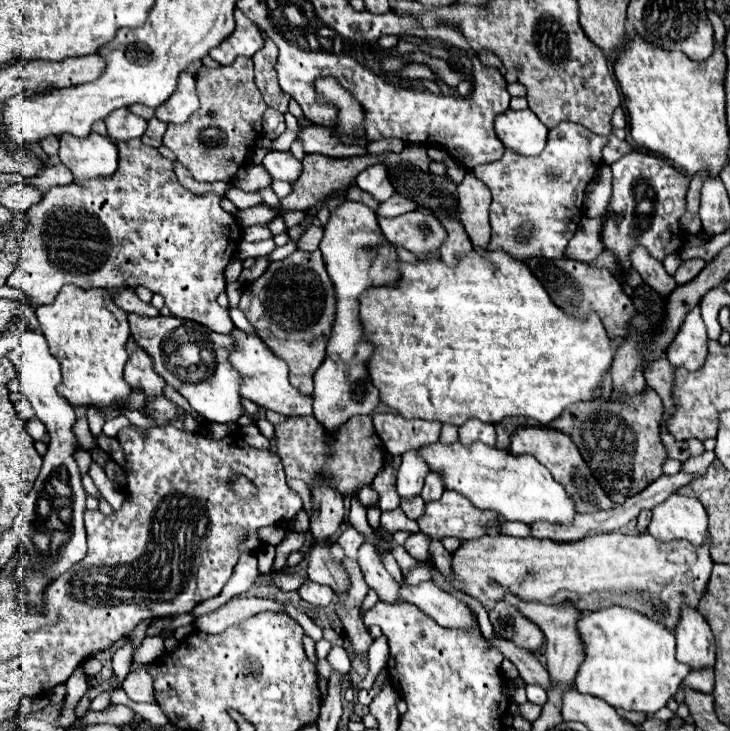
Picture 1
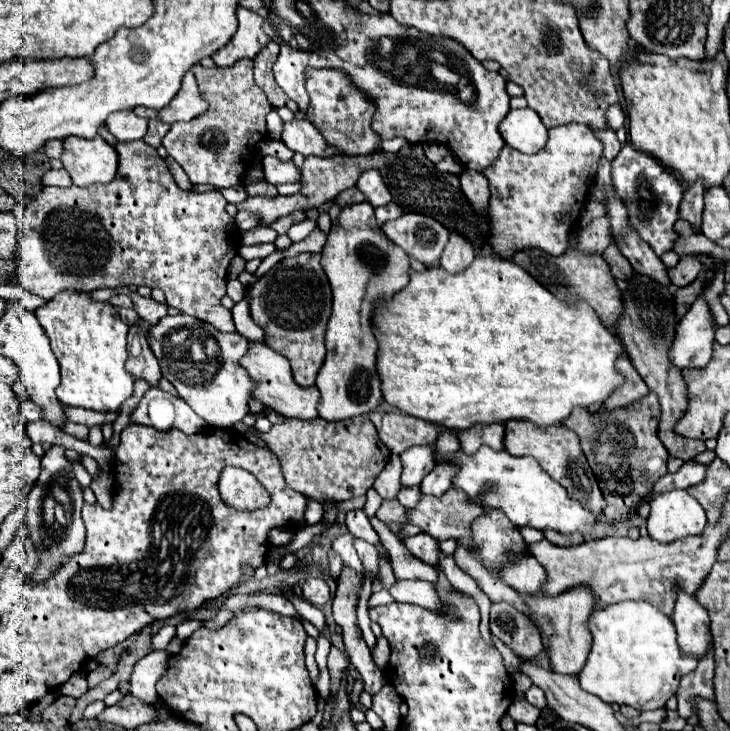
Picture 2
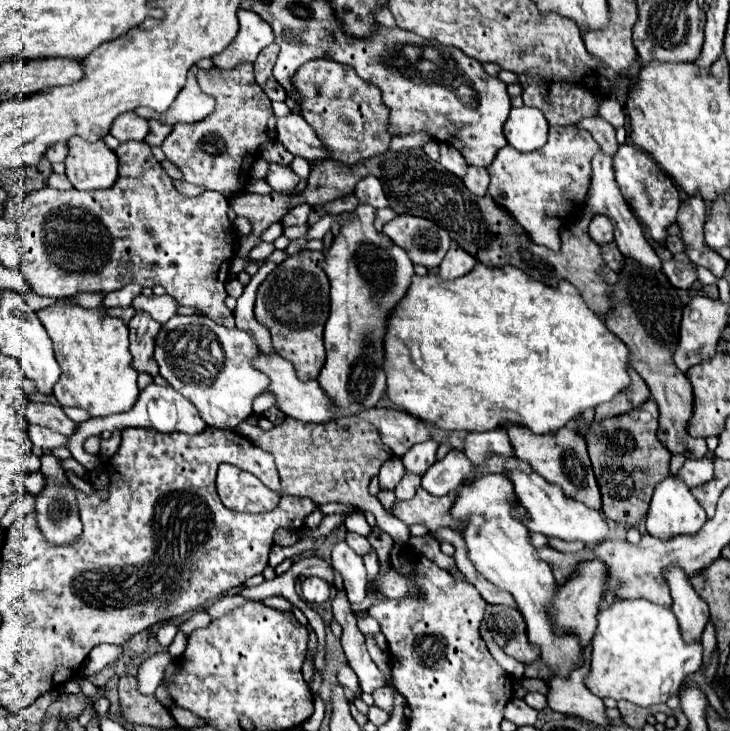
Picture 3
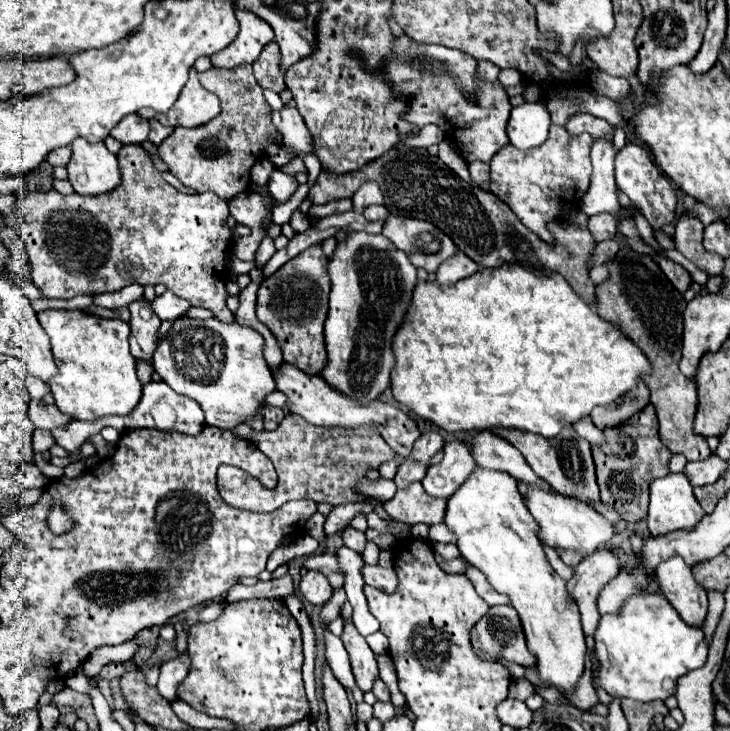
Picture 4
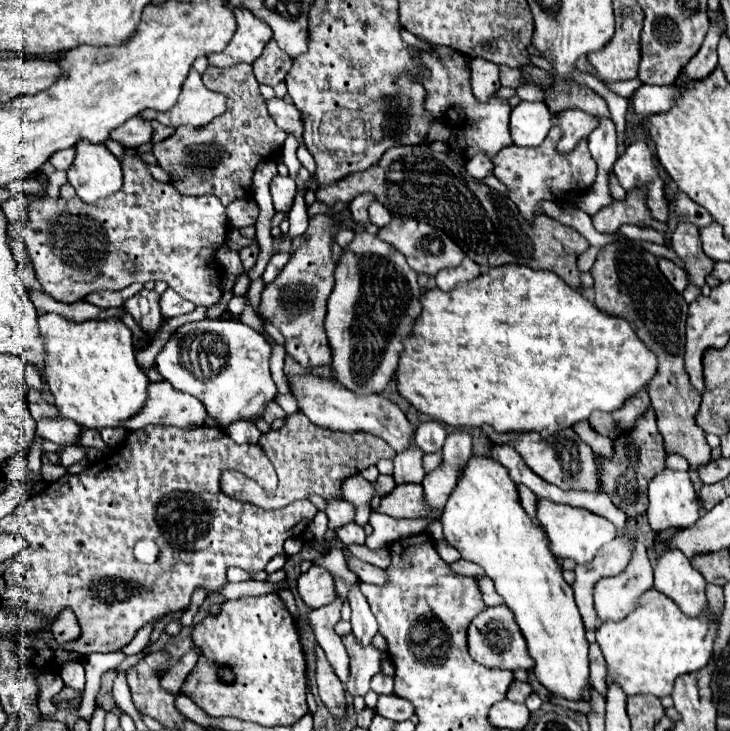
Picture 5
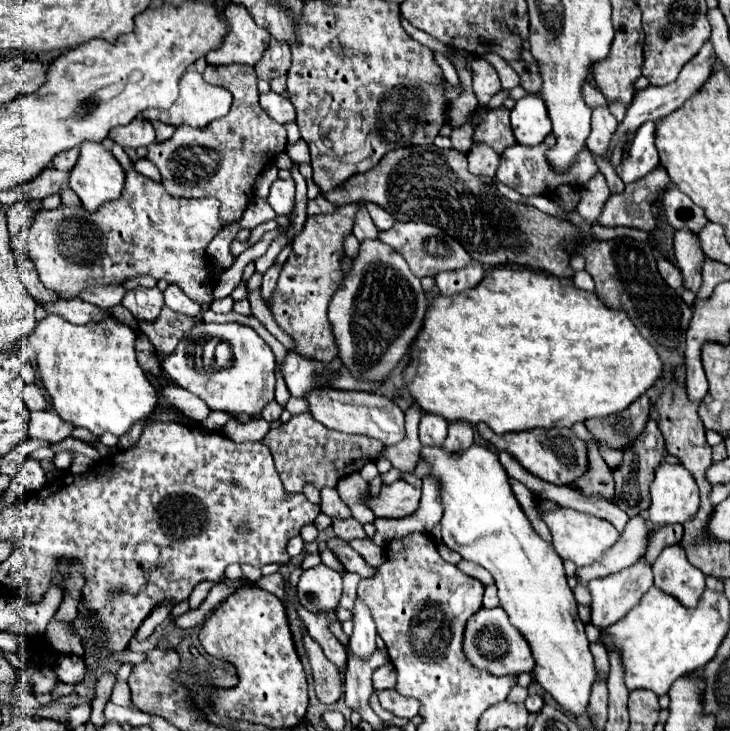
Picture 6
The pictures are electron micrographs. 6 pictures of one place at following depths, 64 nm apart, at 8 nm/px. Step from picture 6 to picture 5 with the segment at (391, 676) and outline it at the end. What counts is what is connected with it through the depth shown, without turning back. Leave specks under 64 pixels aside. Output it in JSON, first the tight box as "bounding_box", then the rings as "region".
{"bounding_box":[372,674,394,696],"region":[[[376,674],[372,678],[372,690],[382,696],[382,694],[392,694],[394,692],[394,680],[392,678],[386,678],[382,674]]]}

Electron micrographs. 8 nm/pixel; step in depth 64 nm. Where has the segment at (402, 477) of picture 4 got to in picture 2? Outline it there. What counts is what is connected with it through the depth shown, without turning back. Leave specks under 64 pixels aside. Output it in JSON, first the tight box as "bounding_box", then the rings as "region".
{"bounding_box":[398,488,420,508],"region":[[[402,488],[398,494],[398,502],[404,508],[414,508],[420,500],[420,488]]]}

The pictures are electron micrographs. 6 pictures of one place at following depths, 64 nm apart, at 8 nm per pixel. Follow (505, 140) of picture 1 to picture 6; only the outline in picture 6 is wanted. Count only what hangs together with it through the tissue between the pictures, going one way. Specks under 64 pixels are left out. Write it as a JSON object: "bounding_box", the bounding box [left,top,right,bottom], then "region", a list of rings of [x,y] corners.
{"bounding_box":[512,96,552,146],"region":[[[526,96],[512,108],[512,132],[522,146],[540,144],[552,130],[548,110],[542,98]]]}

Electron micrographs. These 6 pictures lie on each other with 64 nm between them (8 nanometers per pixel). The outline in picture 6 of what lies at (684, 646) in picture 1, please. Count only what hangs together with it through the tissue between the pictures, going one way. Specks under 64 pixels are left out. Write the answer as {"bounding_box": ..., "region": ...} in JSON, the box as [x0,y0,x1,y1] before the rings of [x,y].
{"bounding_box":[652,544,706,608],"region":[[[680,544],[664,548],[652,564],[652,572],[656,588],[670,596],[676,596],[676,600],[680,600],[680,604],[684,604],[686,608],[698,606],[706,576],[698,568],[688,564],[688,558],[684,556],[684,548]]]}

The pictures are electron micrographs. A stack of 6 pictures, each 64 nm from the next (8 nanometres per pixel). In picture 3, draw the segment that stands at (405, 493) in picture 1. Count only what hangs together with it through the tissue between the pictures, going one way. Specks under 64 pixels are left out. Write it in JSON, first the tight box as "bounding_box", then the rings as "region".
{"bounding_box":[402,440,438,476],"region":[[[428,440],[428,442],[424,442],[424,444],[412,446],[412,448],[402,456],[402,462],[404,462],[406,472],[408,472],[408,474],[424,476],[424,472],[436,462],[436,448],[438,448],[438,442],[434,442],[434,440]]]}

